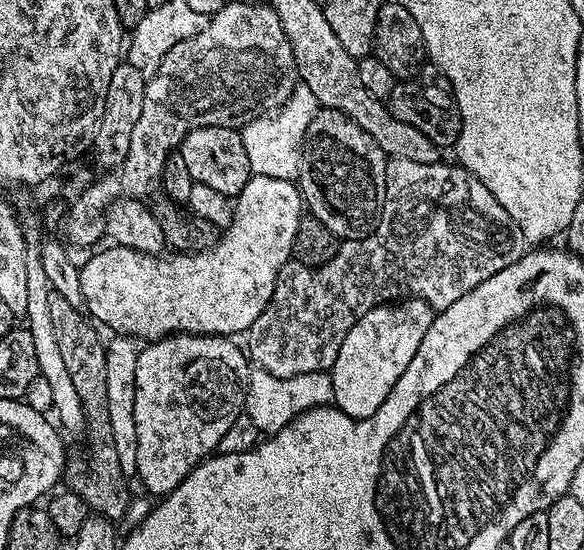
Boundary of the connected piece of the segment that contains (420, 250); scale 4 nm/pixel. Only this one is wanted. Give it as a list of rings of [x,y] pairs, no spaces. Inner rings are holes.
[[[389,157],[385,163],[385,201],[401,205],[405,226],[401,233],[405,238],[397,241],[393,233],[385,241],[345,239],[337,246],[337,254],[317,268],[300,265],[290,259],[279,271],[275,291],[259,319],[249,328],[247,353],[256,368],[276,377],[294,377],[304,373],[323,373],[332,370],[335,355],[347,339],[347,331],[355,327],[357,320],[377,305],[392,303],[398,299],[418,297],[435,311],[451,307],[455,299],[463,299],[467,291],[479,287],[491,275],[511,267],[521,257],[523,242],[519,227],[503,211],[499,199],[479,183],[474,173],[469,173],[460,163],[411,163],[411,159]]]

